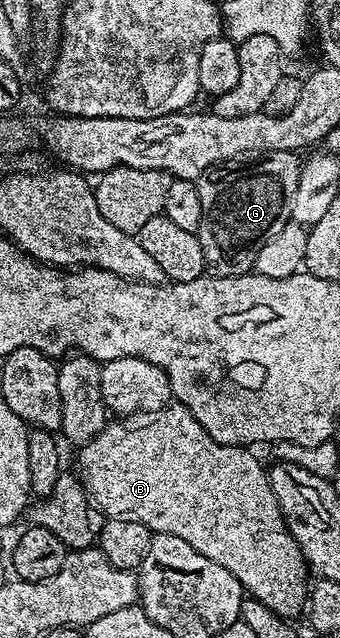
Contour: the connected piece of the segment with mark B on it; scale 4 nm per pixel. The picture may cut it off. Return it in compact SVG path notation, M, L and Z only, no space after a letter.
M170 404L167 408L160 411L159 414L149 417L147 421L145 421L148 422L145 426L123 426L120 422L123 421L113 421L111 424L105 426L101 434L94 436L94 440L85 442L79 447L80 470L78 469L78 474L83 481L85 490L88 492L91 505L95 507L105 519L129 518L135 522L146 524L146 528L151 530L153 535L173 534L182 540L186 540L186 544L190 544L190 548L202 552L202 556L214 560L214 564L222 564L222 568L226 568L226 572L234 575L238 580L238 584L245 590L247 597L258 599L262 604L266 604L266 608L270 608L274 613L283 618L296 620L299 614L301 617L308 600L308 592L310 589L308 563L305 562L302 552L294 540L294 536L289 532L288 525L284 523L284 517L278 508L278 500L274 496L274 492L268 483L268 470L266 466L263 466L263 464L252 455L253 451L243 446L220 444L218 440L211 438L206 432L206 428L202 428L202 424L198 424L198 420L194 420L194 416L186 407L179 404Z

